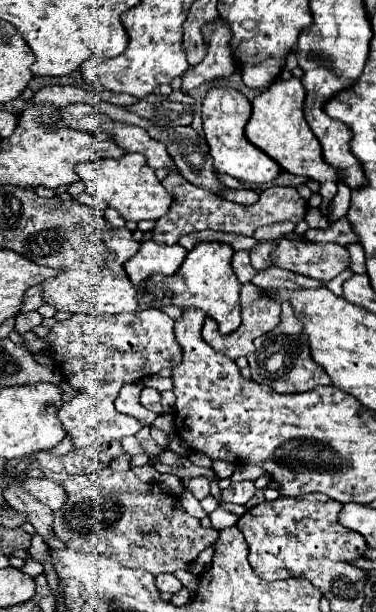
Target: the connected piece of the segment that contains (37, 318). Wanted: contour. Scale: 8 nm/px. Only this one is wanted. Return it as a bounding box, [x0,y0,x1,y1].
[16,311,42,335]

